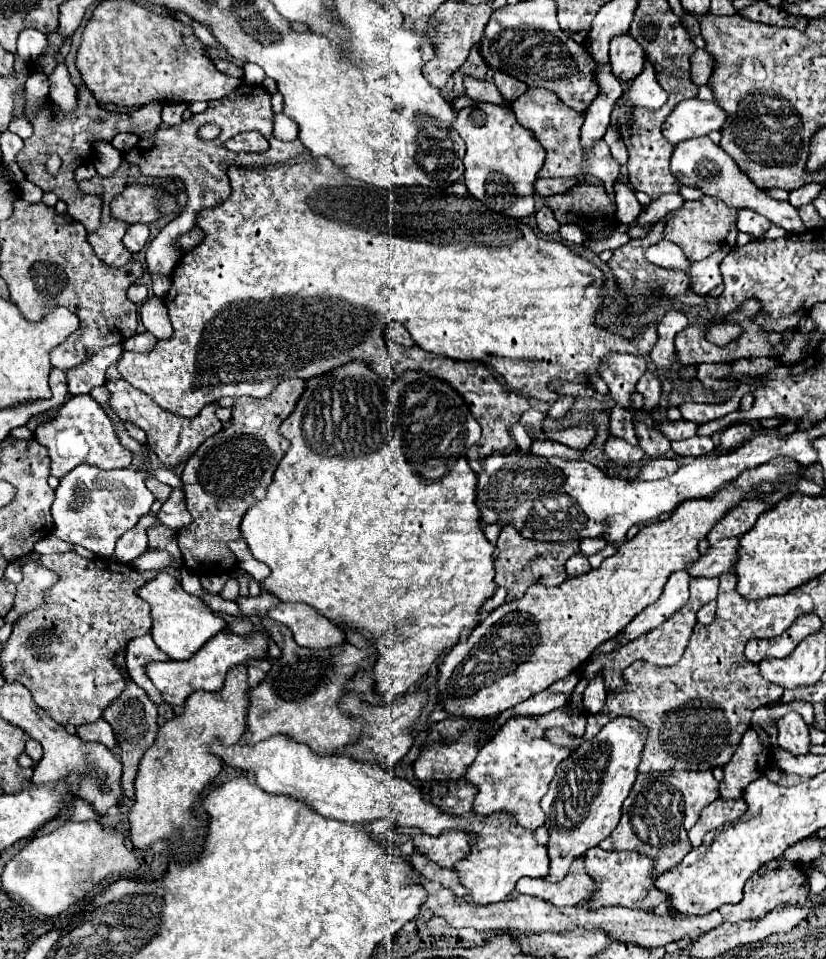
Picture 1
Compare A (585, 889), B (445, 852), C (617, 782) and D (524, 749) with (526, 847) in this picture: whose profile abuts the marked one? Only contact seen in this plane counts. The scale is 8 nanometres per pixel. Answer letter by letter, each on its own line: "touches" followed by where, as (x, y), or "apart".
A: touches (527, 876)
B: touches (466, 855)
C: touches (549, 861)
D: touches (523, 826)

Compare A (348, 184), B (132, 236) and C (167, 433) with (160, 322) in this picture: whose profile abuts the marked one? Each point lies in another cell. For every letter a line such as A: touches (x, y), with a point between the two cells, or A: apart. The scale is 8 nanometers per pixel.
A: touches (169, 319)
B: apart
C: apart

